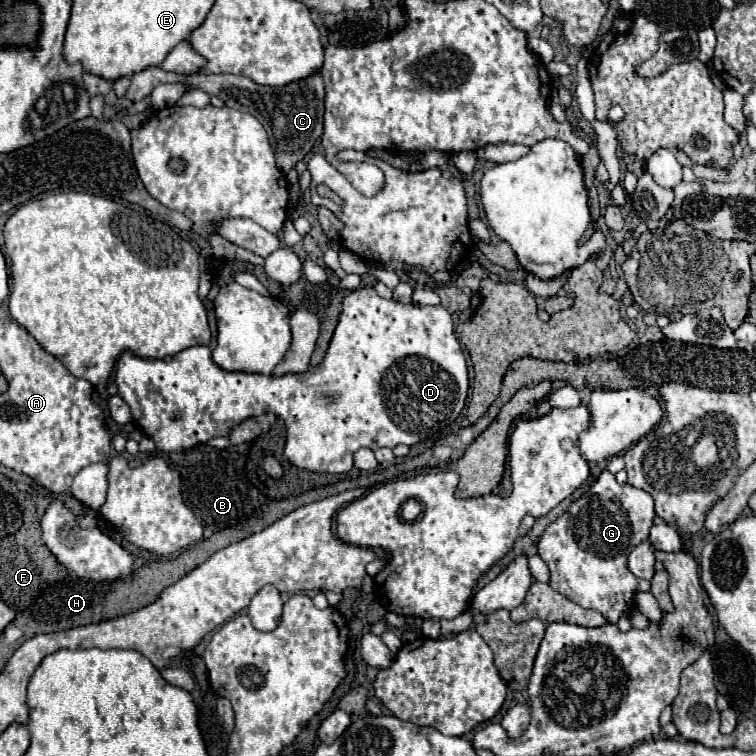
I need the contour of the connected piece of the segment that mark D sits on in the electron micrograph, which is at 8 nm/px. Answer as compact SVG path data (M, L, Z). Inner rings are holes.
M361 287L343 299L343 311L323 363L309 367L305 373L281 377L229 373L213 363L209 345L195 345L177 353L171 361L143 359L125 351L117 361L115 383L119 397L131 409L133 421L163 453L185 451L213 437L225 437L249 417L275 413L287 427L283 455L291 465L317 473L347 473L353 467L353 453L361 447L377 451L381 447L393 449L399 443L415 445L449 427L465 405L469 377L447 309L397 303L395 299L379 297L373 287Z

